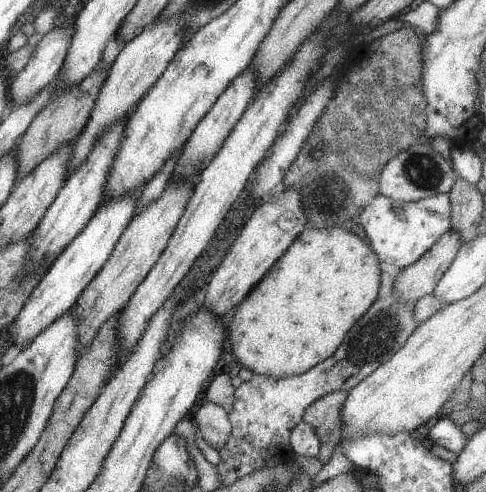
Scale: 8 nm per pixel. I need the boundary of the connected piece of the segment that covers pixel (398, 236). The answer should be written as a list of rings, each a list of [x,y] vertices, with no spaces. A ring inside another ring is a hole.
[[[449,193],[435,194],[417,201],[397,201],[380,194],[363,207],[356,222],[366,231],[369,245],[378,259],[403,269],[432,248],[451,227],[451,216]]]

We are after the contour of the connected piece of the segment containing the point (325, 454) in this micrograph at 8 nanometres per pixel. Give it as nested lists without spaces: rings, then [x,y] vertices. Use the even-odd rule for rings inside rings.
[[[349,391],[326,393],[315,400],[303,414],[303,421],[307,422],[318,435],[321,449],[316,456],[325,465],[334,449],[339,448],[341,442],[341,410]]]

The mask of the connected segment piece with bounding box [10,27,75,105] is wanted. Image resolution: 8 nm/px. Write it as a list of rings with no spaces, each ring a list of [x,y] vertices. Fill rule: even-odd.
[[[56,27],[39,40],[32,58],[10,86],[14,105],[28,103],[61,72],[74,31],[73,27]]]

